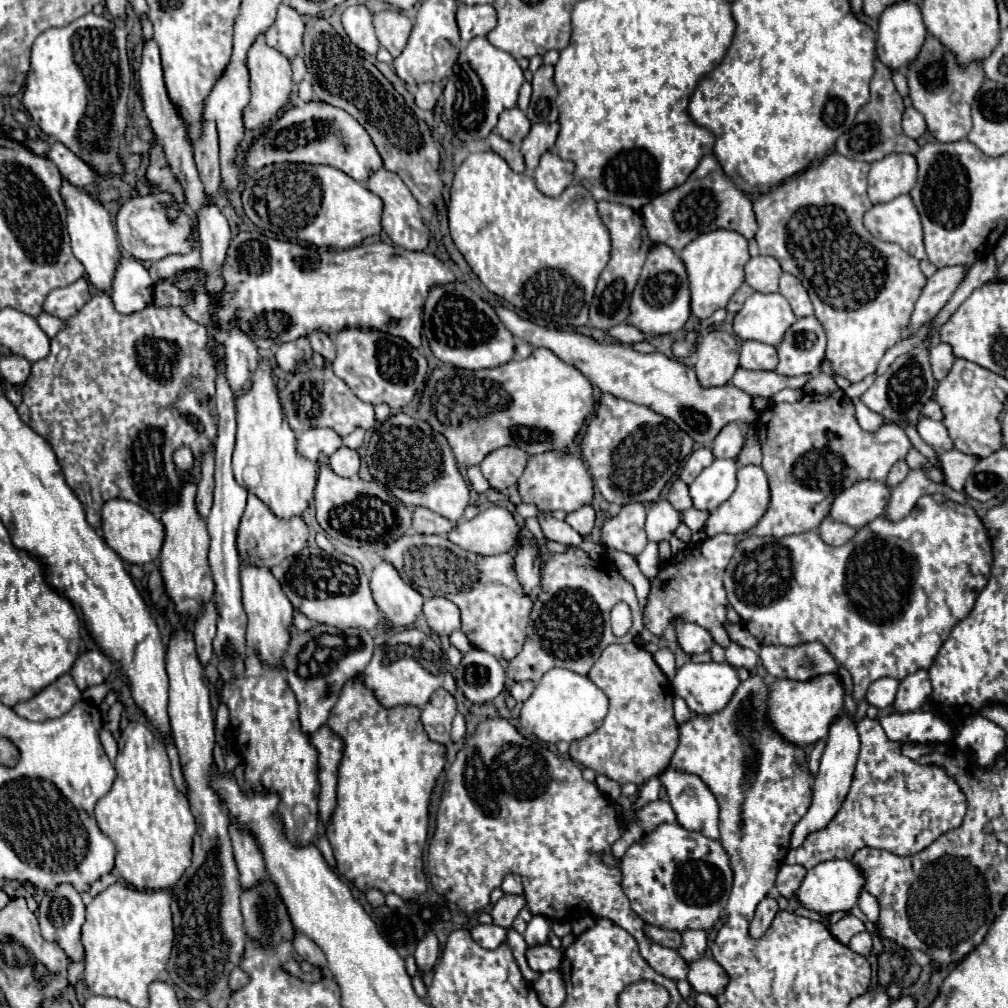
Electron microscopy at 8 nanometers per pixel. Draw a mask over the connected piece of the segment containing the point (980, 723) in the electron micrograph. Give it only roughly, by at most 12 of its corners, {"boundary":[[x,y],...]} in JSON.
{"boundary":[[981,714],[953,742],[981,768],[1007,750],[1005,732]]}

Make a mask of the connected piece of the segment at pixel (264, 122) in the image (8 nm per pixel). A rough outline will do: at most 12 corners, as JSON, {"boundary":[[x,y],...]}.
{"boundary":[[257,36],[245,64],[245,128],[265,128],[293,90],[289,58]]}

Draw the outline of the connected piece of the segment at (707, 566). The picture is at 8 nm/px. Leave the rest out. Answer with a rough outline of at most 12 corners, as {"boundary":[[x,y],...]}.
{"boundary":[[737,536],[703,540],[651,582],[645,628],[675,640],[673,620],[725,648],[723,578]]}

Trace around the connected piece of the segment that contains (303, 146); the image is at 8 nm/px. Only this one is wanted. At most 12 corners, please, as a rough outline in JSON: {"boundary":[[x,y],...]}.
{"boundary":[[315,100],[251,142],[251,170],[327,164],[357,182],[383,166],[367,130]]}

